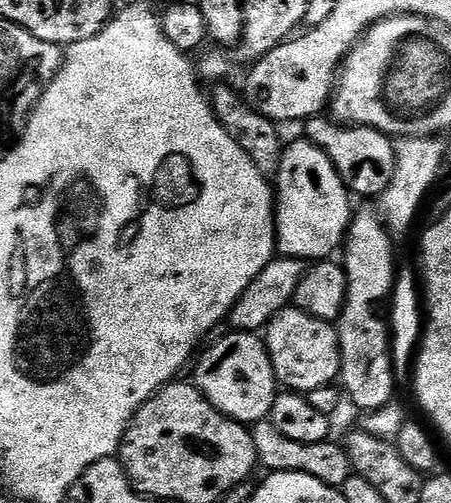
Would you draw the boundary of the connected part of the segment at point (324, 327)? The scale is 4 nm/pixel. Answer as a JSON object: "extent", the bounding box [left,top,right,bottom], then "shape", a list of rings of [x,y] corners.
{"extent":[264,307,342,395],"shape":[[[287,307],[280,310],[266,326],[264,340],[279,386],[305,395],[316,387],[334,385],[339,380],[342,352],[338,346],[338,330],[331,322],[321,321],[304,311]]]}

